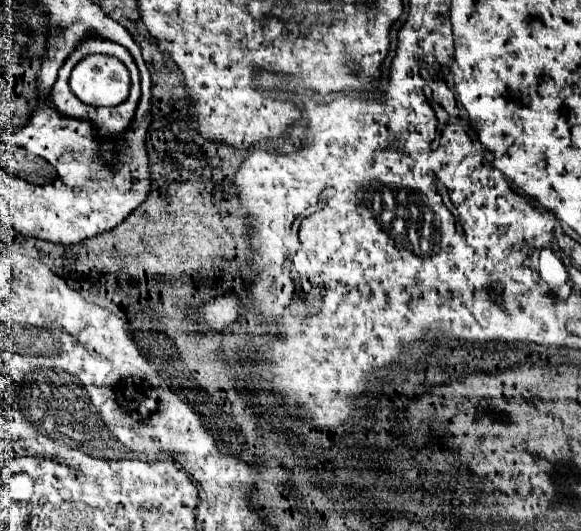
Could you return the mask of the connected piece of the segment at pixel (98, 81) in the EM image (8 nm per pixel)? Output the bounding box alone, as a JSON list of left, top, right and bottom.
[71,54,129,106]

